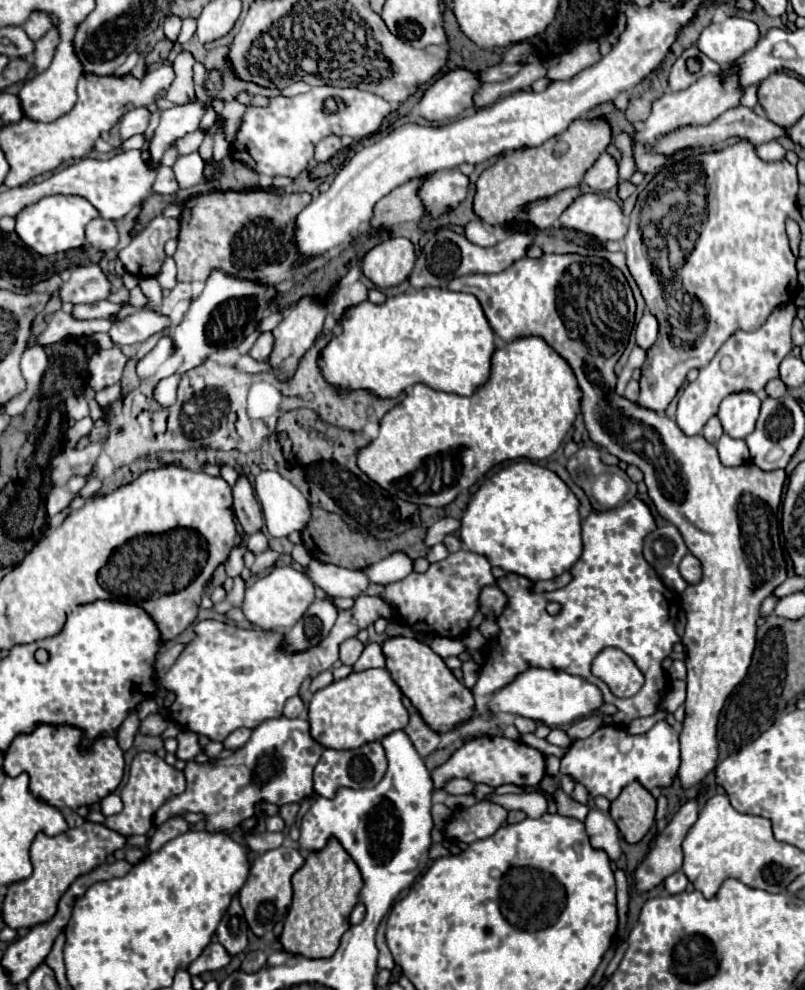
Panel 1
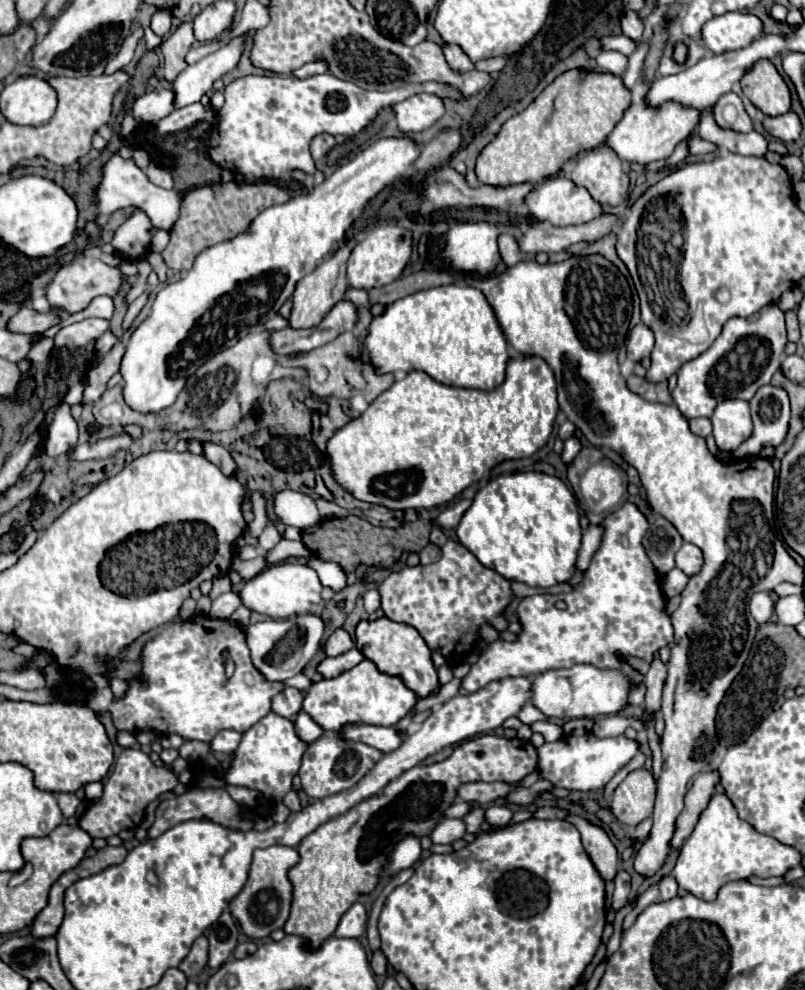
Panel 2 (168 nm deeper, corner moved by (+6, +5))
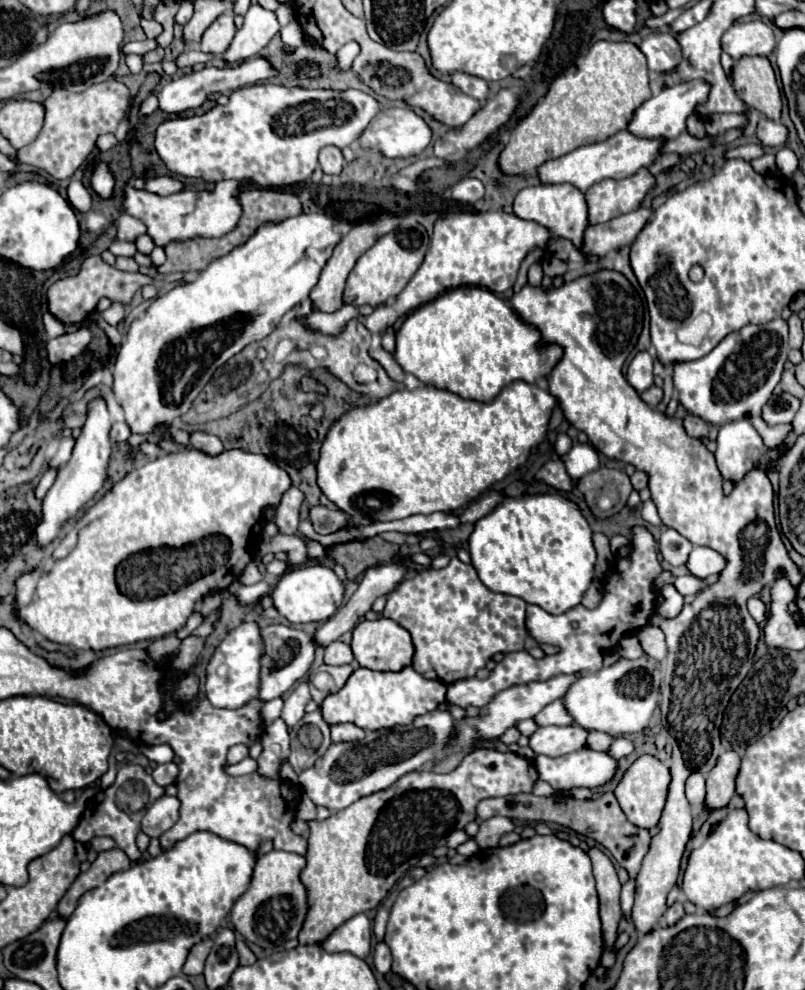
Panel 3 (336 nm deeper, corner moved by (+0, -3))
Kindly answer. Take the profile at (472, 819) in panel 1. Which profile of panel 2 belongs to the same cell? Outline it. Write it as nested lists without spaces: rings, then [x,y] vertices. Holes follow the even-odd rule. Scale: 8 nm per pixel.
[[[474,806],[464,818],[464,824],[466,824],[466,830],[468,832],[478,832],[478,828],[480,828],[480,824],[484,822],[484,808],[480,808],[480,806]]]

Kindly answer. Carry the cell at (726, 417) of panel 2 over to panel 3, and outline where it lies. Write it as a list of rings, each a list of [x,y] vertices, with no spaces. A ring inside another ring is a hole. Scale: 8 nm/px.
[[[748,418],[728,422],[718,432],[716,464],[724,480],[740,482],[750,470],[758,468],[766,446]]]

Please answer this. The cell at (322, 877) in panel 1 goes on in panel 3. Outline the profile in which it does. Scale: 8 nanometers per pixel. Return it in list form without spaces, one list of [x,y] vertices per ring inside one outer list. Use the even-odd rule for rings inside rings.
[[[474,748],[464,756],[462,764],[450,774],[436,772],[410,772],[394,782],[390,788],[356,800],[344,810],[338,810],[330,818],[318,822],[308,822],[308,852],[306,868],[300,878],[308,890],[308,916],[300,930],[300,944],[320,944],[332,930],[350,920],[352,916],[372,910],[388,894],[388,890],[402,878],[410,868],[414,868],[424,854],[432,854],[434,848],[446,844],[446,838],[454,830],[462,830],[468,822],[476,818],[476,806],[484,798],[532,792],[538,780],[534,762],[512,752],[498,752],[492,748]]]

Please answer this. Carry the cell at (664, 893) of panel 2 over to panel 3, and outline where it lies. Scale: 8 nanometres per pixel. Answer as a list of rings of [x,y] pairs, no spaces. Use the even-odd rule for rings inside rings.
[[[676,902],[676,904],[672,904],[672,906],[666,910],[666,914],[664,914],[666,926],[672,926],[672,924],[676,924],[676,922],[678,922],[682,916],[684,916],[684,908],[682,908],[682,902]]]

